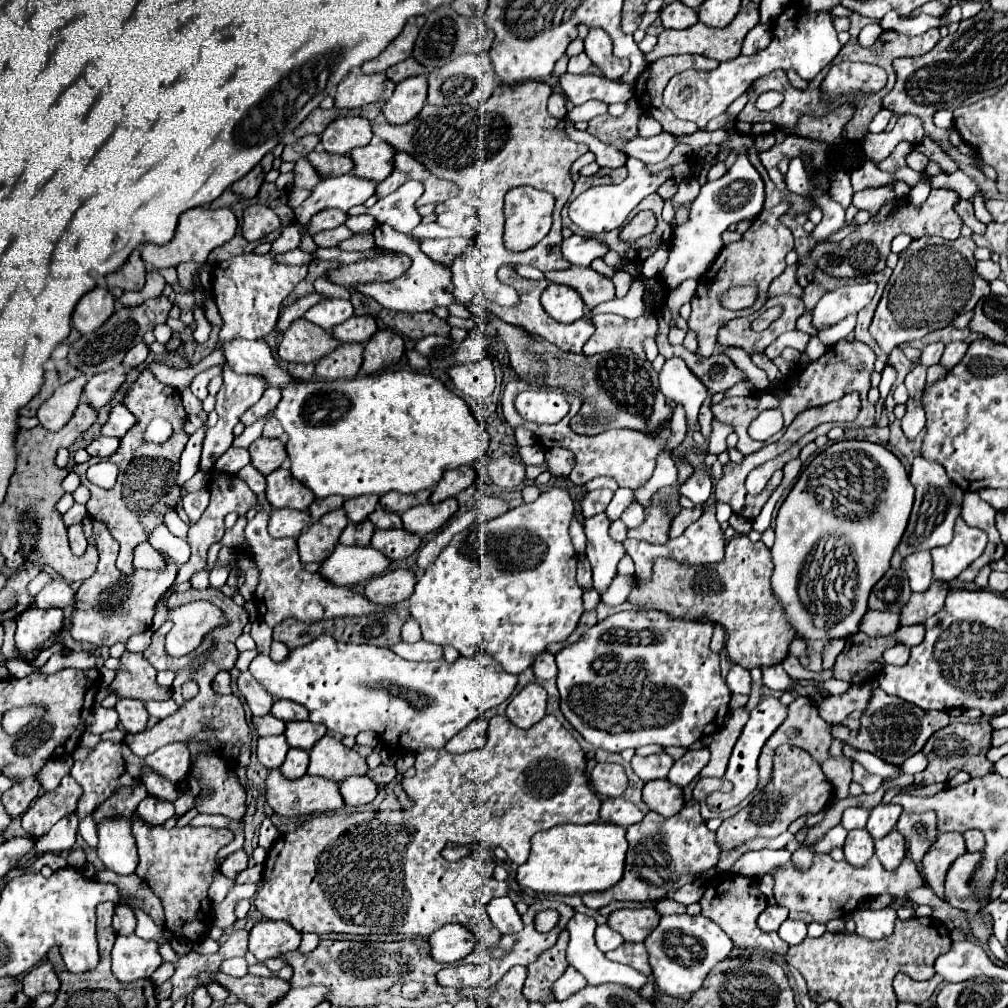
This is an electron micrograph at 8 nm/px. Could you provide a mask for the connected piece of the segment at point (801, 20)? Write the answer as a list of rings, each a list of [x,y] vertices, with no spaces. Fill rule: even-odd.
[[[791,4],[781,18],[775,22],[773,42],[769,48],[753,54],[753,56],[737,56],[731,62],[721,62],[719,68],[711,72],[687,70],[673,76],[665,88],[665,100],[679,100],[679,114],[685,120],[695,120],[699,130],[707,128],[707,122],[719,114],[723,114],[729,104],[741,96],[759,76],[767,76],[771,70],[795,68],[797,74],[805,80],[813,80],[817,72],[821,72],[831,60],[839,54],[841,44],[837,40],[837,32],[831,24],[829,12],[811,12],[805,6]]]

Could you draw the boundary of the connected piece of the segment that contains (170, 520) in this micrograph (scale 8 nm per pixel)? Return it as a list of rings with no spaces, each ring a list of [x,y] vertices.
[[[171,510],[165,514],[165,526],[169,528],[171,534],[175,534],[179,538],[185,538],[187,536],[187,530],[189,530],[189,526],[175,512],[171,512]]]

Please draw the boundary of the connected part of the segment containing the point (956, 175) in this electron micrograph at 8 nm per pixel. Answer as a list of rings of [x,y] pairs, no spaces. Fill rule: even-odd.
[[[957,170],[953,174],[941,172],[941,174],[931,178],[931,186],[933,188],[935,188],[935,184],[945,184],[945,188],[953,188],[959,194],[959,198],[963,198],[963,200],[971,200],[973,196],[983,194],[981,186],[973,178],[969,178],[963,170]]]

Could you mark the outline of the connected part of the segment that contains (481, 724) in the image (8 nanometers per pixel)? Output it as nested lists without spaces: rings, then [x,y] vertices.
[[[479,716],[467,728],[463,728],[453,740],[449,740],[445,750],[451,754],[463,754],[483,746],[485,740],[487,740],[487,718]]]

